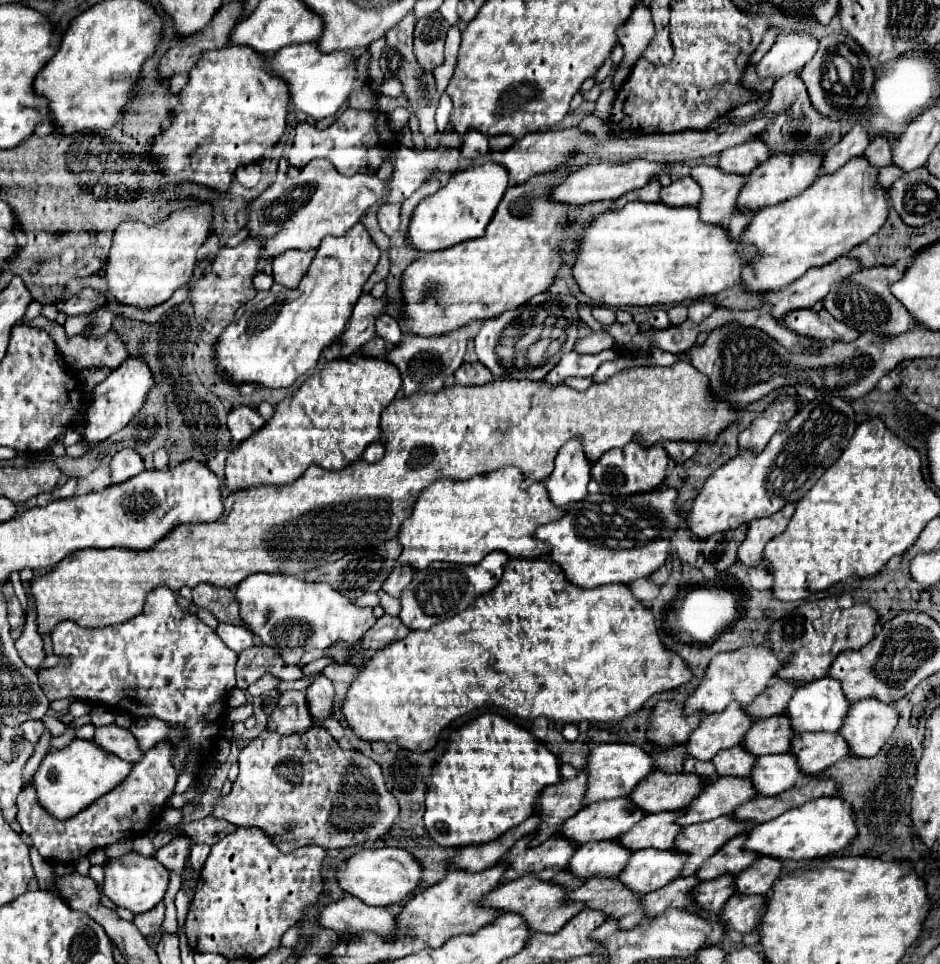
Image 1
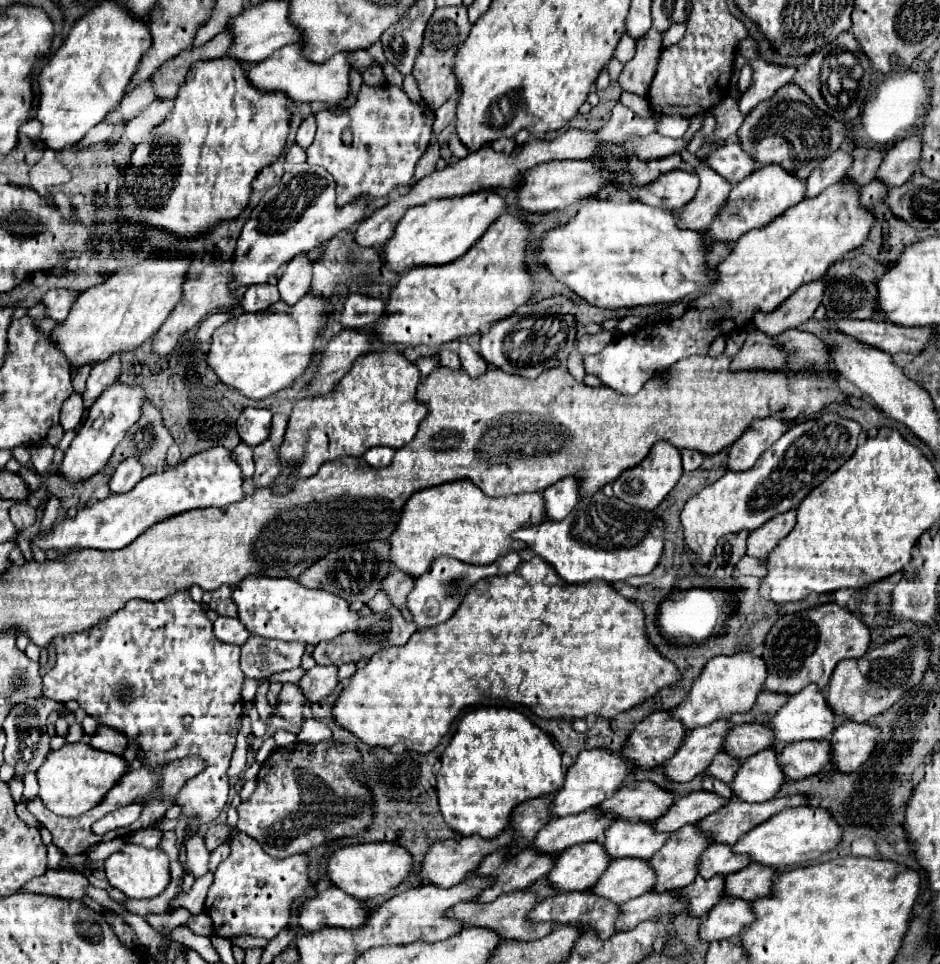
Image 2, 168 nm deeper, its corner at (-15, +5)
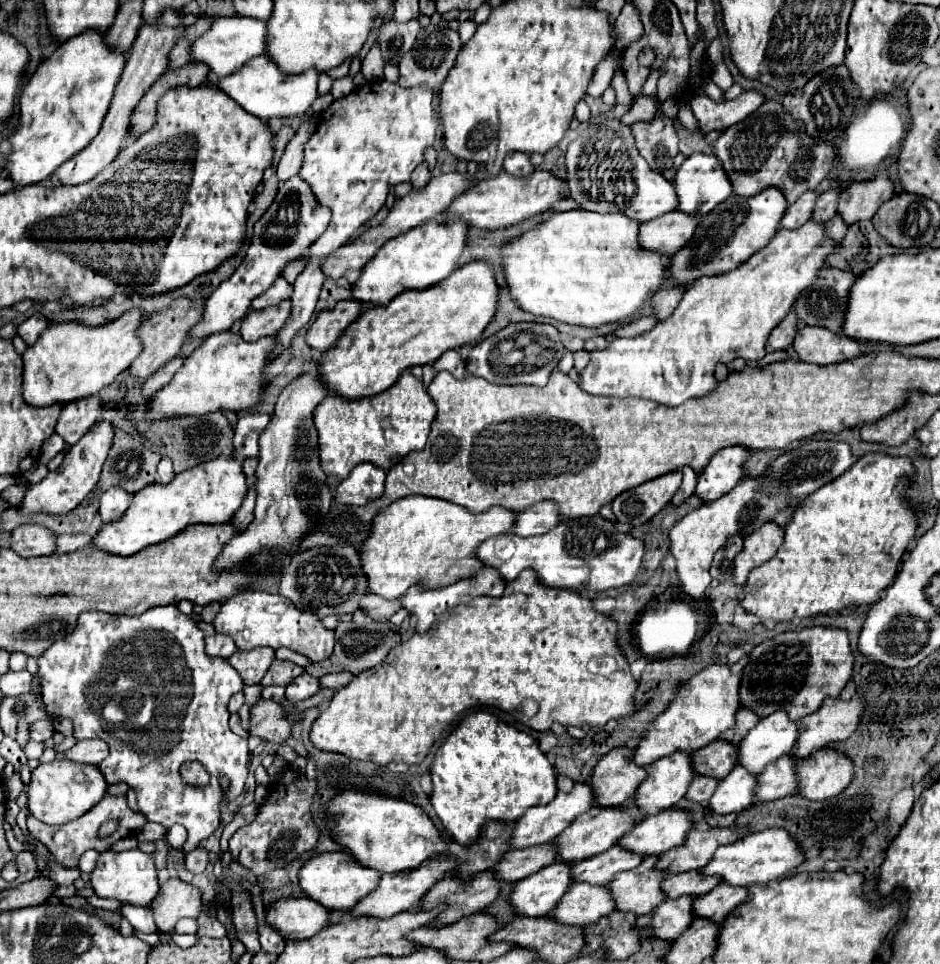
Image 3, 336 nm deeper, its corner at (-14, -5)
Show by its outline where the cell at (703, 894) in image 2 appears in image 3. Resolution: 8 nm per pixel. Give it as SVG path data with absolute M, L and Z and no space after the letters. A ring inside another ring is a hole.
M681 896L675 900L665 900L653 910L653 914L649 914L647 918L641 916L637 920L637 926L655 926L653 936L663 938L663 940L675 940L695 920L693 902L695 902L695 896Z

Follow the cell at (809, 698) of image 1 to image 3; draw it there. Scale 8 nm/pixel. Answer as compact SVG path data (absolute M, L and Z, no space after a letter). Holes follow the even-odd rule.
M785 710L759 720L759 724L739 742L739 764L761 774L779 756L789 754L799 738L799 724Z

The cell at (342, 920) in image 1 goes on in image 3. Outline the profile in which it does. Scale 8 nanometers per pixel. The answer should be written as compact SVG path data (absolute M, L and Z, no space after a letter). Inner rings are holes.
M285 898L267 908L267 924L275 926L283 938L307 940L329 924L331 910L311 898Z

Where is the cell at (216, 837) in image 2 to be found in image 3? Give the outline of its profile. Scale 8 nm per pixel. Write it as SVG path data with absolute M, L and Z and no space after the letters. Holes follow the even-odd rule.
M195 848L191 854L185 856L185 864L187 864L187 870L193 872L193 874L199 874L203 872L207 866L209 866L209 852L205 848Z

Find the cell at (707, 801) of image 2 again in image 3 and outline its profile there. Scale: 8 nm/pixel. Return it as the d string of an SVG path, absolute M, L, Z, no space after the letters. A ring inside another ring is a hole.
M685 808L661 810L655 816L645 816L631 832L627 832L619 846L637 854L661 854L687 840L693 828L693 812Z

